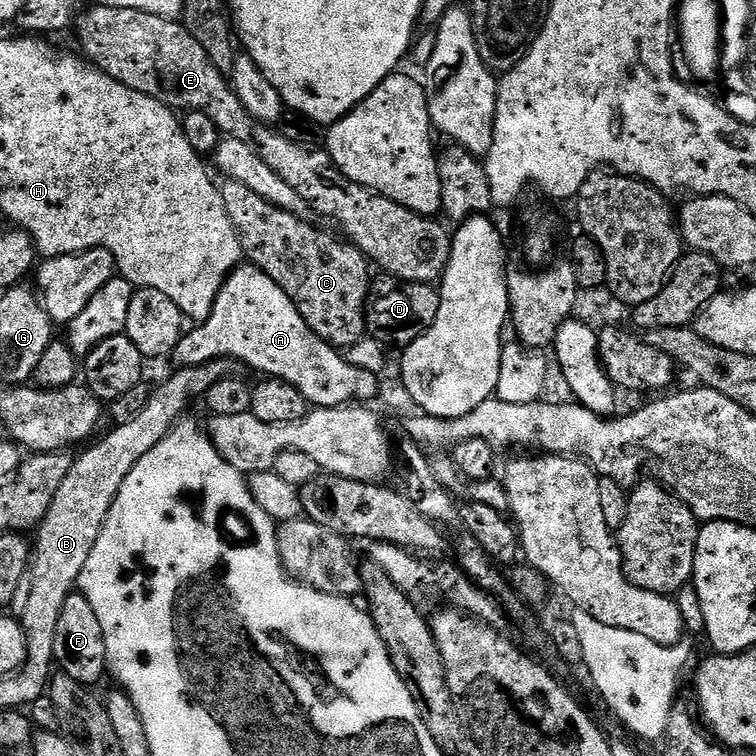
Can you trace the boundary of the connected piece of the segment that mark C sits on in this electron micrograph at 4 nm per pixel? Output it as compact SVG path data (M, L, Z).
M224 180L219 189L247 263L270 274L270 278L286 290L290 302L298 306L298 314L306 318L306 326L310 326L318 338L341 350L364 339L364 311L370 295L368 257L347 239L331 236L304 220L308 218L266 202L266 198L254 194L250 186L242 186L242 182Z

